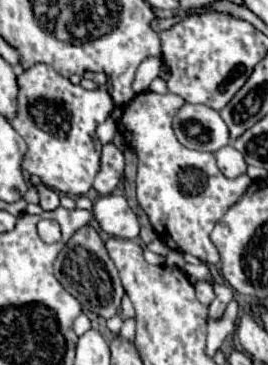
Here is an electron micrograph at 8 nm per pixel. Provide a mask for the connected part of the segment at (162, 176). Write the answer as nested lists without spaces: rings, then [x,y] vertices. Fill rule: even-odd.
[[[140,93],[126,105],[120,129],[138,153],[136,195],[150,217],[158,237],[174,251],[192,253],[204,263],[220,261],[218,249],[210,241],[214,225],[244,195],[252,179],[248,175],[228,179],[216,167],[216,157],[204,151],[190,151],[178,143],[172,131],[172,117],[182,107],[182,97],[174,93]]]

